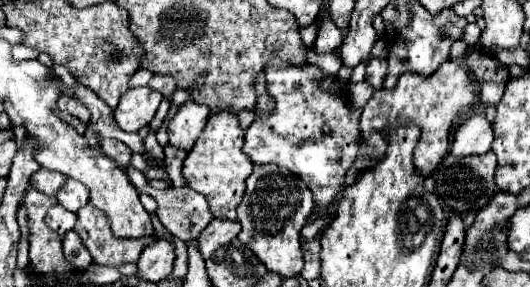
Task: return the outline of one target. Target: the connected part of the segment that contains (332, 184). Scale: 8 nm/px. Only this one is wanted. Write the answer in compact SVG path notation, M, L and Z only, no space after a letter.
M278 58L266 64L266 86L274 96L276 106L272 114L252 122L246 130L242 150L254 164L274 162L298 174L312 190L316 208L326 210L344 190L346 172L358 156L356 138L360 134L360 110L352 110L348 98L344 98L344 102L336 102L330 94L320 94L320 90L312 86L312 78L316 78L316 74L320 74L320 68L312 64L288 66L288 62L280 62Z

